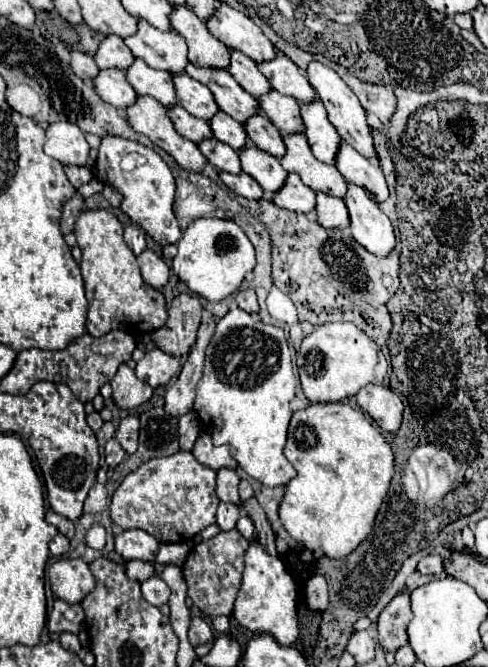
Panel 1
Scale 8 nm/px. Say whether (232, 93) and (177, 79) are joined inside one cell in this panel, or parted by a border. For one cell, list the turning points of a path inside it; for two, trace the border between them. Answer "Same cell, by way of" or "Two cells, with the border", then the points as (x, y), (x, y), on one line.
Two cells, with the border (185, 71), (190, 78), (198, 80), (198, 82), (205, 84), (210, 89), (219, 111)

